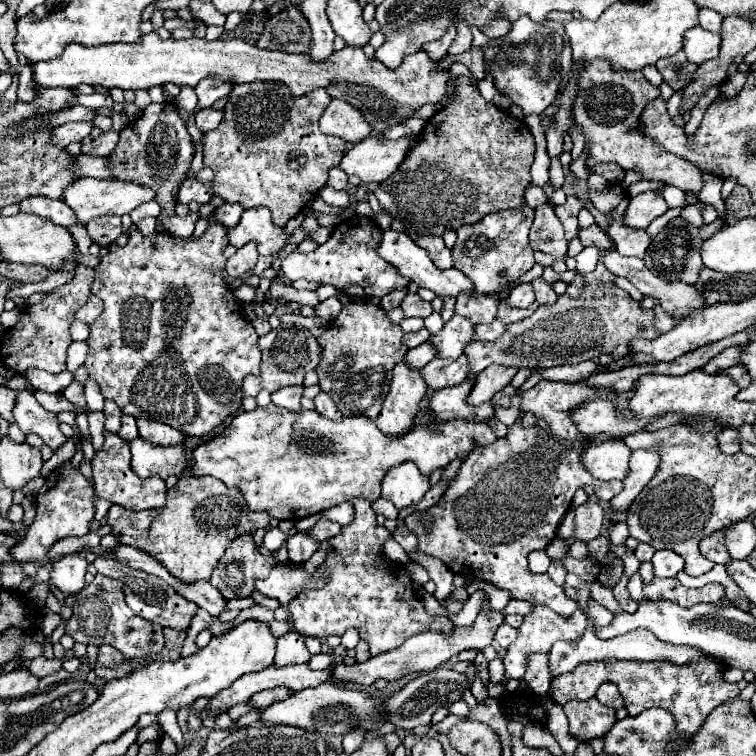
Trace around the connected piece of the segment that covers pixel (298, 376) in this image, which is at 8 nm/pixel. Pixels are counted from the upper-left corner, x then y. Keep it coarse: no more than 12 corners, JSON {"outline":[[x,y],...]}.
{"outline":[[280,325],[258,339],[260,375],[242,391],[256,397],[302,385],[320,363],[320,345],[300,325]]}

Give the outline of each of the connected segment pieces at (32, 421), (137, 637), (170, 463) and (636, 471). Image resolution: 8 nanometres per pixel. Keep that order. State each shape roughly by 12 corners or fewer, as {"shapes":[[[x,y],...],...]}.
{"shapes":[[[18,391],[14,419],[52,451],[66,437],[54,413],[32,393]],[[104,575],[74,595],[66,633],[128,659],[164,649],[162,627]],[[130,441],[132,469],[140,477],[184,473],[184,445]],[[632,451],[624,489],[610,509],[628,509],[656,475],[660,451]]]}

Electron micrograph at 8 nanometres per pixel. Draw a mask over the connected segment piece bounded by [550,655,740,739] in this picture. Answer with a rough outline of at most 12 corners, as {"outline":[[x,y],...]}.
{"outline":[[720,659],[580,663],[552,679],[560,705],[618,685],[630,715],[670,711],[684,739],[740,693]]}

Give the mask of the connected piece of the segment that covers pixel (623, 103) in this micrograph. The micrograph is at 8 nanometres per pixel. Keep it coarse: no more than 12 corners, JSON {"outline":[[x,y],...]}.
{"outline":[[586,63],[574,119],[588,167],[700,193],[702,171],[640,131],[660,97],[642,71]]}

